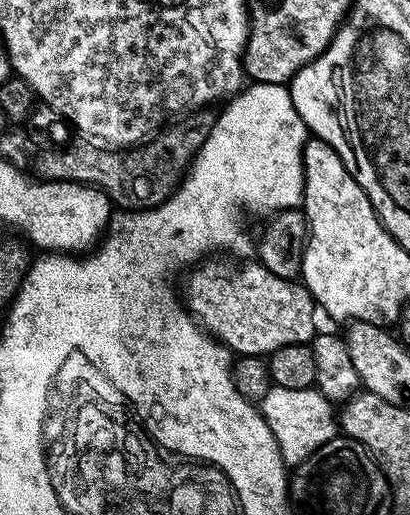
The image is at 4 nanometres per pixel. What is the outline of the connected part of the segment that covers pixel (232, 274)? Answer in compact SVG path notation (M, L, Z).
M211 257L200 262L187 279L185 306L208 335L239 357L270 357L285 345L310 344L317 334L317 304L302 282L277 277L258 261L239 268L223 259Z

